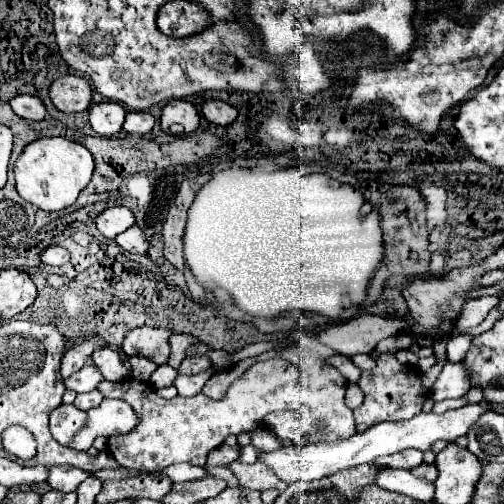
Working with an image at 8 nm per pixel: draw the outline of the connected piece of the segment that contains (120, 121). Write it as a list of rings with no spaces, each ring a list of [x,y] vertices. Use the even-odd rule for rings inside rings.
[[[94,103],[90,107],[90,125],[92,129],[100,135],[100,137],[112,137],[116,135],[122,125],[124,125],[124,117],[126,117],[126,109],[120,103]]]

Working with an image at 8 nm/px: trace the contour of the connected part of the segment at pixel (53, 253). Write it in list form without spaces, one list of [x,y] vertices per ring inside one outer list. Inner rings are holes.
[[[60,245],[48,247],[48,249],[42,253],[42,261],[44,261],[46,265],[64,265],[64,263],[68,263],[68,259],[70,259],[70,253],[68,253],[64,247],[60,247]]]

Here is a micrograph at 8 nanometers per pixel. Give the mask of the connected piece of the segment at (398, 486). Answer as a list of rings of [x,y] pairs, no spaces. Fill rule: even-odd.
[[[384,469],[376,475],[376,485],[388,491],[396,491],[408,495],[418,501],[432,501],[434,499],[434,483],[416,477],[412,471],[406,469]]]

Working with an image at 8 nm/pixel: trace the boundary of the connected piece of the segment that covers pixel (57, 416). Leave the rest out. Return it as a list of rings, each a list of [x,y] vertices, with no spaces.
[[[60,405],[52,415],[50,415],[50,431],[54,439],[62,445],[68,445],[74,435],[84,427],[86,423],[86,413],[78,411],[74,405]]]

